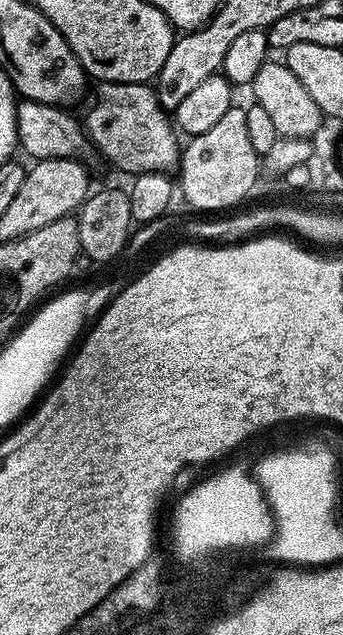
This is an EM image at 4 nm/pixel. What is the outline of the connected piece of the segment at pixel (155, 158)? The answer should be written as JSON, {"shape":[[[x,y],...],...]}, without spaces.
{"shape":[[[100,83],[96,91],[96,104],[82,119],[89,140],[96,142],[96,147],[116,167],[131,173],[171,172],[171,167],[181,162],[182,147],[176,144],[177,132],[170,122],[170,115],[160,105],[160,98],[155,90],[146,83]]]}

